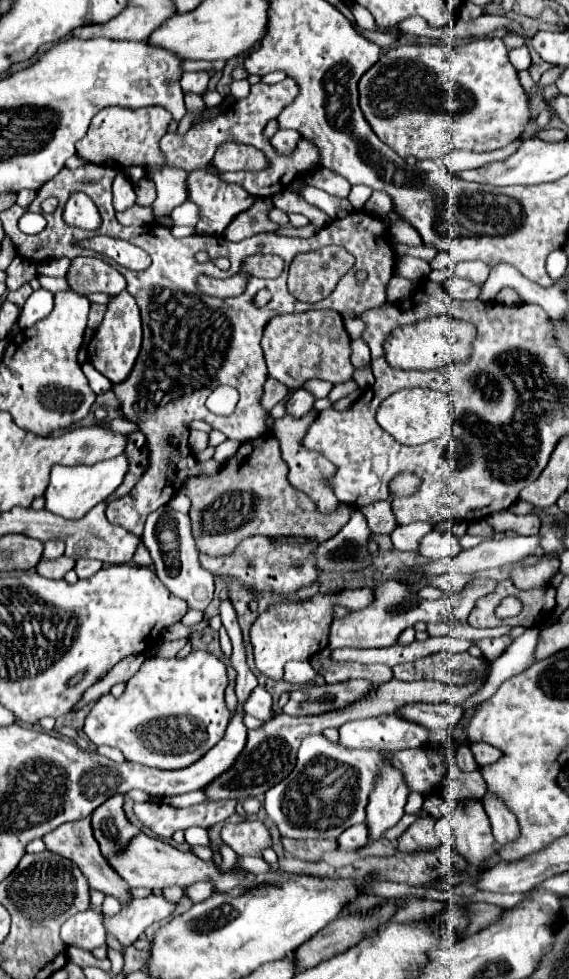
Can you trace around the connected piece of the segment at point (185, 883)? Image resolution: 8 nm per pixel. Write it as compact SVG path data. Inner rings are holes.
M139 833L137 837L133 837L133 843L127 847L125 853L121 853L121 857L109 857L109 863L129 883L129 887L145 887L151 891L173 887L173 885L187 889L197 881L209 881L217 893L225 893L235 887L241 887L241 883L247 875L247 871L235 869L235 867L229 871L221 871L221 867L215 865L213 861L203 861L193 853L179 851L171 843L167 843L159 837L145 835L145 833Z

